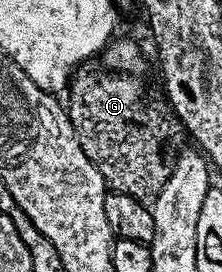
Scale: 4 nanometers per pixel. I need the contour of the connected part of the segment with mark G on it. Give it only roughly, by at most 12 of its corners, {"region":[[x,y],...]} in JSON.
{"region":[[83,67],[69,116],[108,190],[154,202],[177,149],[139,80]]}

